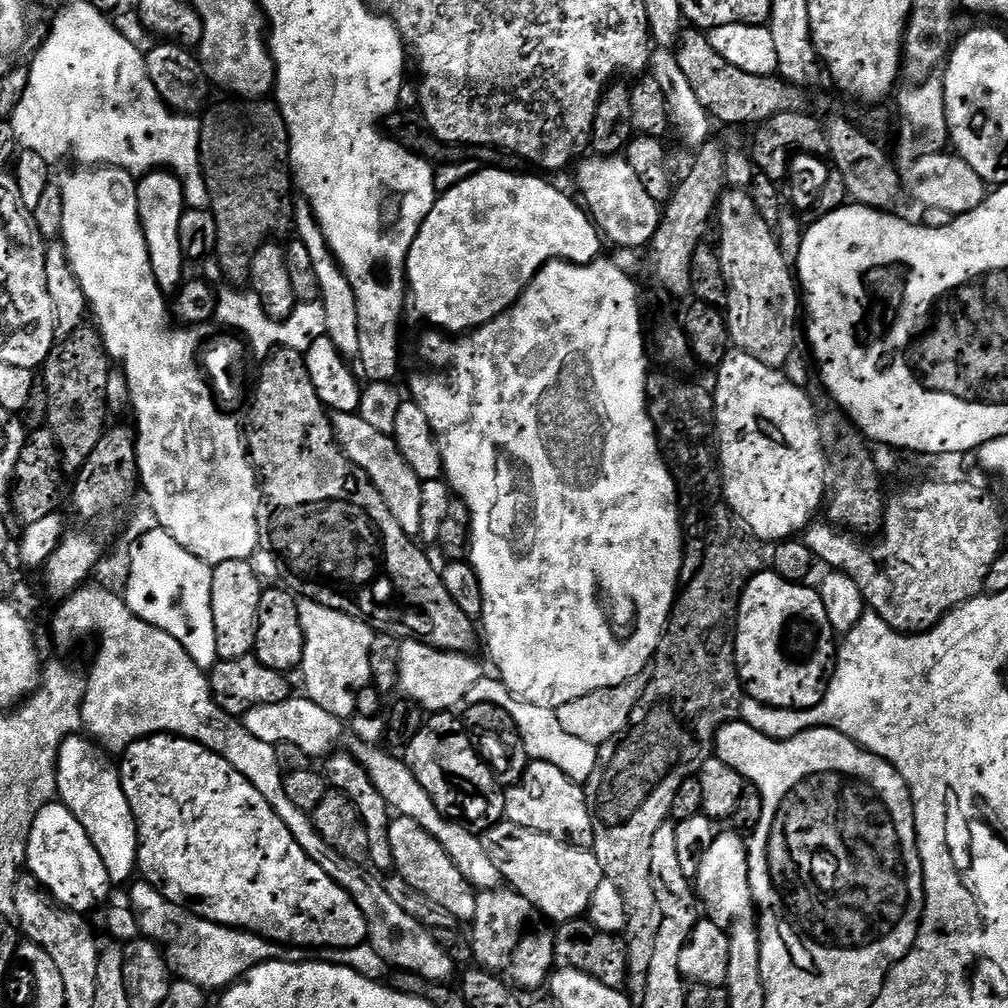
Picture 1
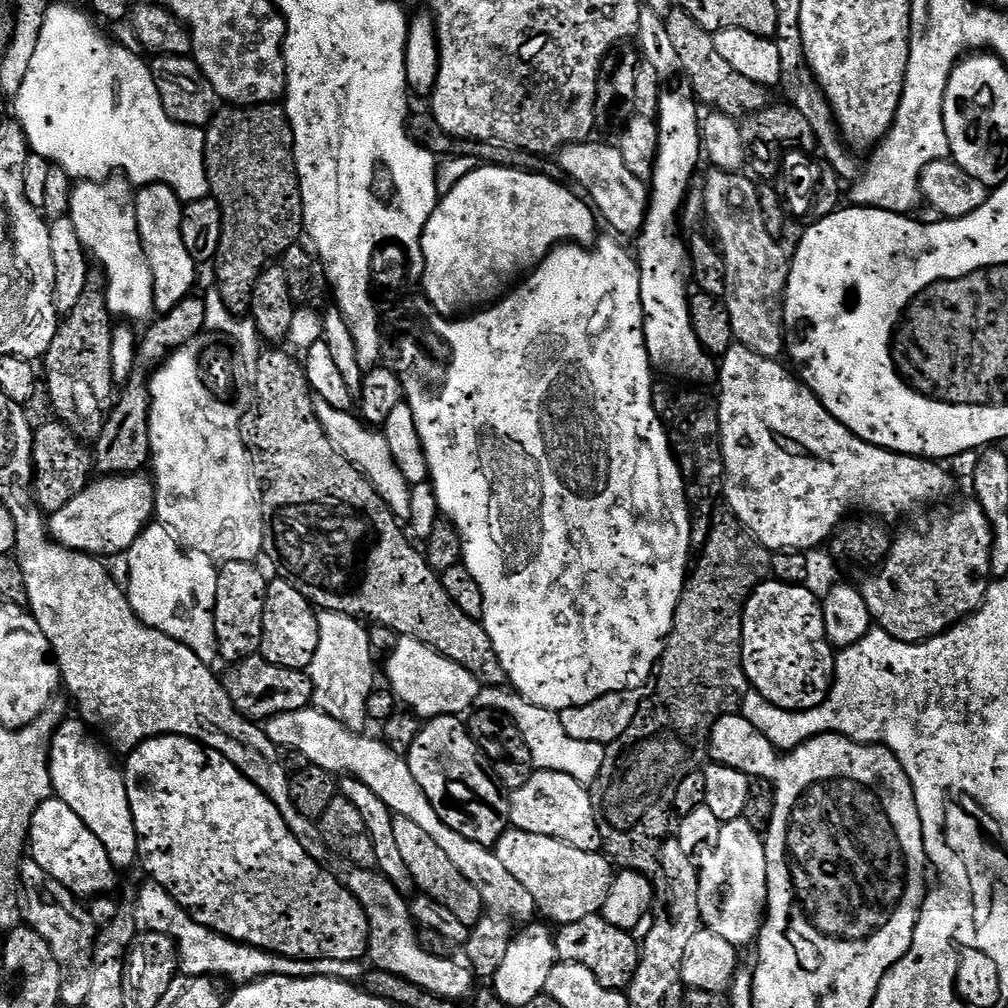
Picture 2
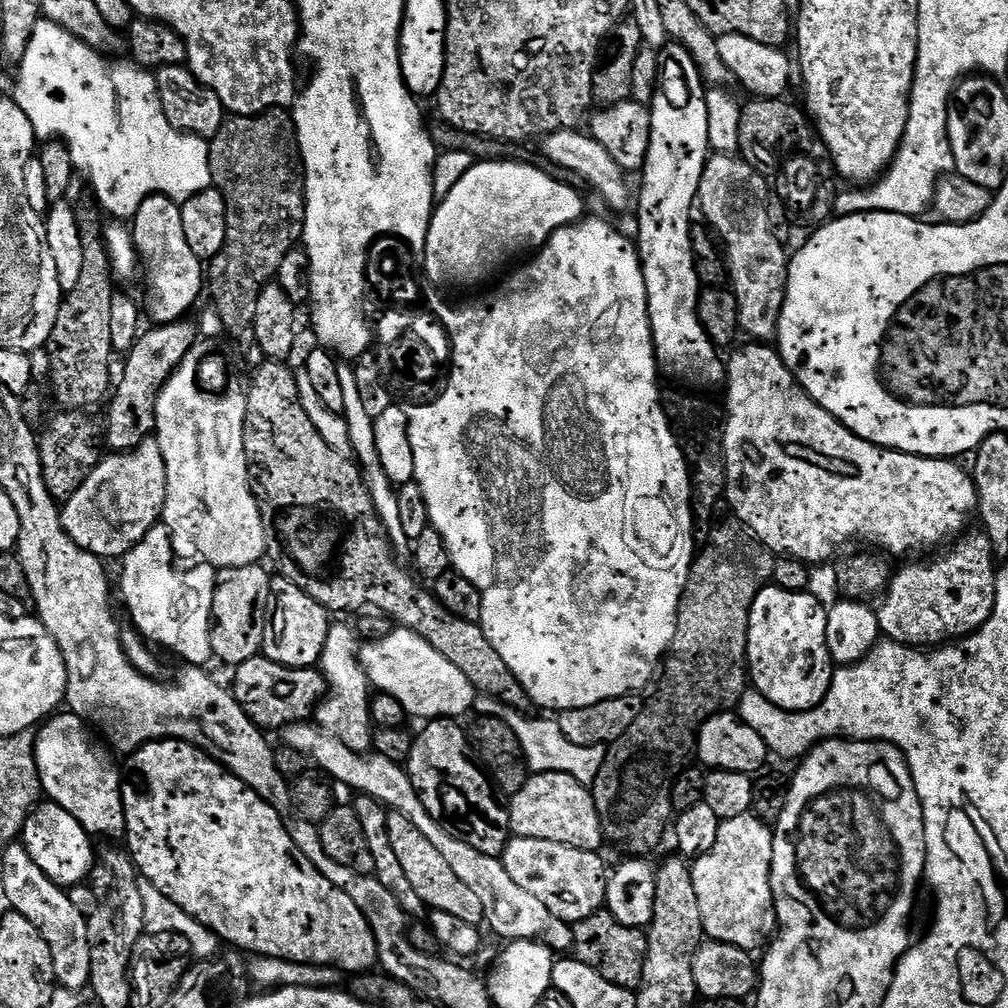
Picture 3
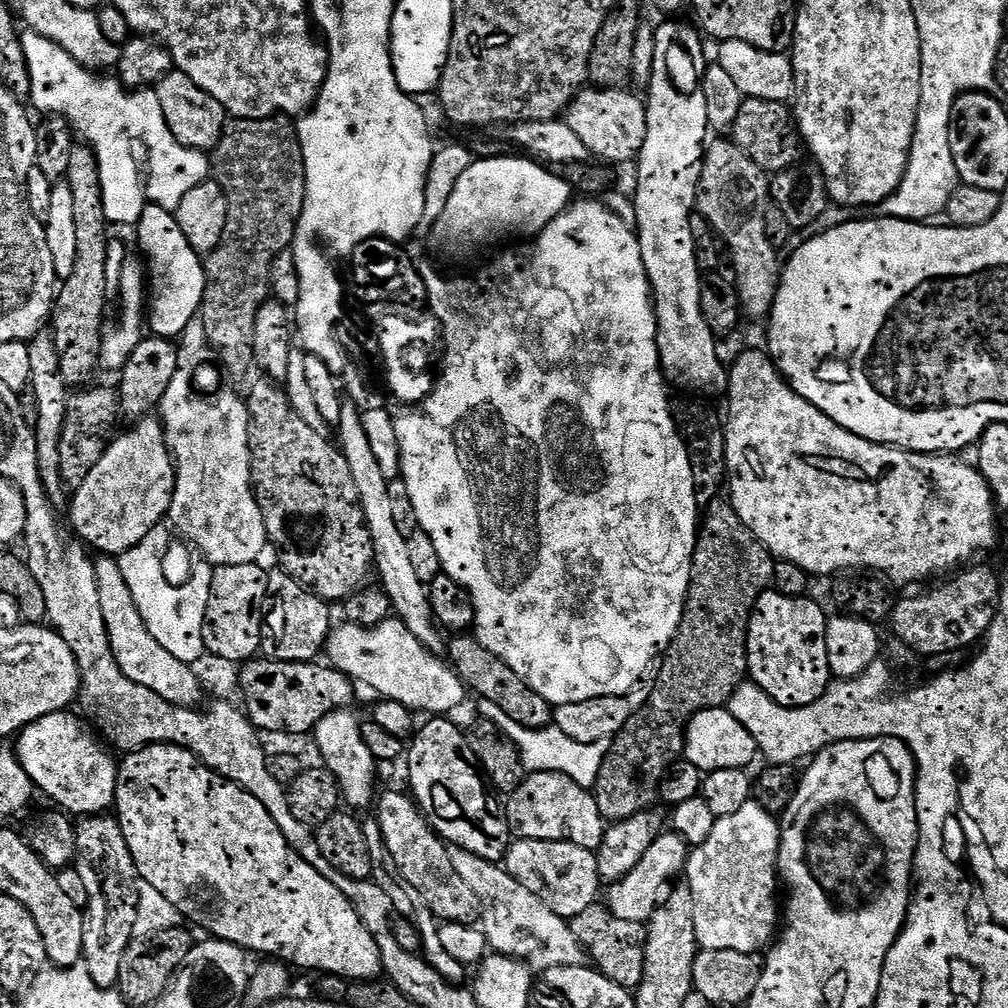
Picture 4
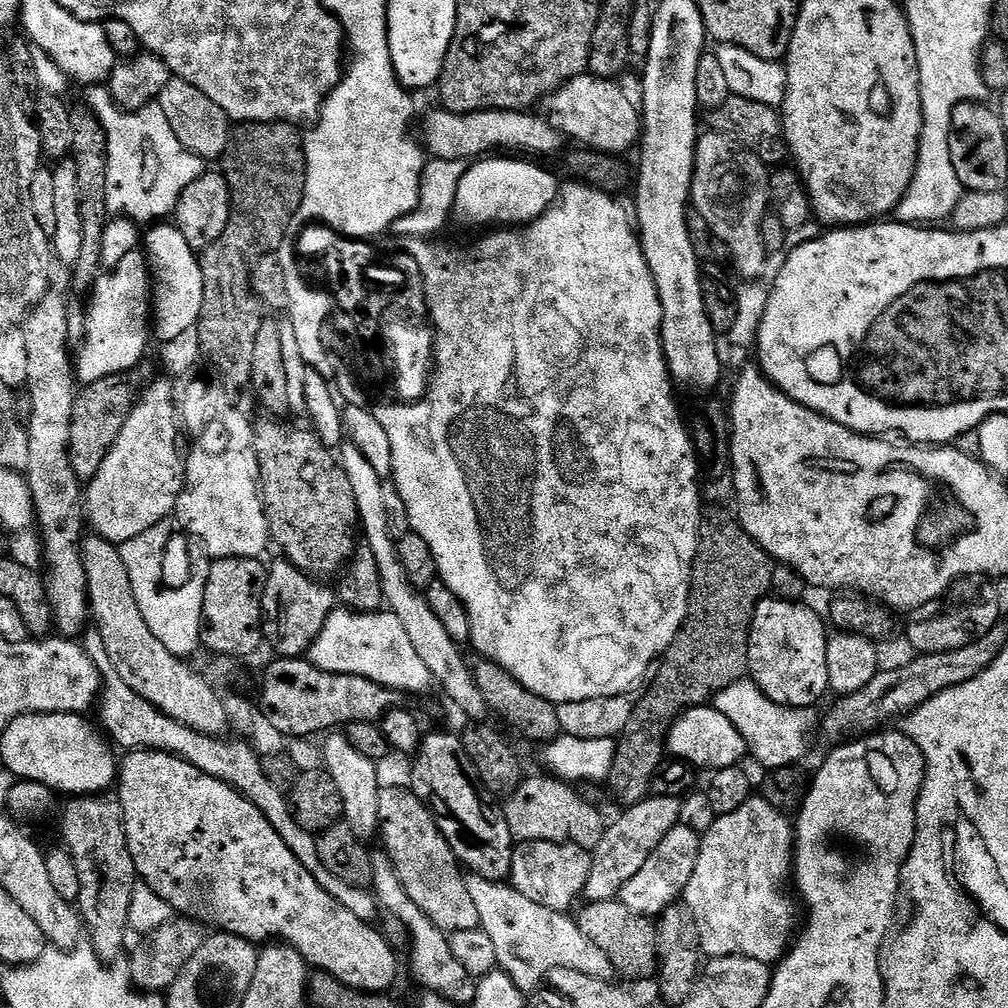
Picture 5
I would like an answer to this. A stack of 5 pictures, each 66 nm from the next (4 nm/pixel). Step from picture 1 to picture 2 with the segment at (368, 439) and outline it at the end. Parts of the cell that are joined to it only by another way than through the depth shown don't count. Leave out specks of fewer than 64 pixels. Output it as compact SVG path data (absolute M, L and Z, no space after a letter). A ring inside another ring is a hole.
M315 395L312 397L312 405L314 414L318 414L318 422L322 422L322 430L326 433L330 446L334 446L334 450L338 450L338 454L342 454L342 458L346 458L350 466L357 468L368 479L397 520L407 521L412 485L406 482L406 478L402 478L402 470L398 470L398 464L390 454L390 446L386 446L383 431L365 424L363 419L357 418L352 412L334 410L334 406L329 406L324 399Z

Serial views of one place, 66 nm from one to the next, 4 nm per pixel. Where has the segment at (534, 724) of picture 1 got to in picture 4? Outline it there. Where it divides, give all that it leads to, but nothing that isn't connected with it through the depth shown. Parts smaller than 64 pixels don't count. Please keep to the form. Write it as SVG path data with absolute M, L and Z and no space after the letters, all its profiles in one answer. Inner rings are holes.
M480 700L478 706L480 706L479 715L481 717L494 718L496 723L503 728L505 734L516 743L517 748L520 749L522 762L528 772L566 774L566 778L578 782L578 786L589 790L595 789L598 770L602 770L602 762L608 753L607 743L583 744L582 742L574 742L574 738L566 738L566 734L562 734L562 730L558 730L555 726L550 728L518 726L518 722L514 722L514 718L506 718L506 714L502 714L498 710L498 706L494 706L494 702L489 700Z

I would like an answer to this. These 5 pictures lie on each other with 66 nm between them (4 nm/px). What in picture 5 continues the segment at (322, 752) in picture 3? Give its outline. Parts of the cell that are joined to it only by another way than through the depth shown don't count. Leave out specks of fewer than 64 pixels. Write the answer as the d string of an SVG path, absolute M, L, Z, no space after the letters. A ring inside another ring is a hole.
M475 874L469 875L467 882L470 898L474 898L474 906L478 906L480 927L494 941L499 971L506 973L520 992L531 994L537 991L538 986L545 983L548 973L556 968L578 970L590 978L609 982L617 979L618 973L610 958L582 934L579 923L573 917L571 920L571 915L530 902L526 894L508 882L487 880Z

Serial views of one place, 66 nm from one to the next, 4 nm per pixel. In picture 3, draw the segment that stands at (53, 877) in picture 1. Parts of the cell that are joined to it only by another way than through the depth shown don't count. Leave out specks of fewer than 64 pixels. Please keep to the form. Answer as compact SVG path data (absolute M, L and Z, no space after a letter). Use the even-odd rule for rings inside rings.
M44 802L33 808L24 823L22 843L30 858L34 858L38 870L42 870L42 874L46 874L55 884L83 885L93 875L98 860L97 853L92 853L93 837L80 825L78 818L62 810L62 806Z

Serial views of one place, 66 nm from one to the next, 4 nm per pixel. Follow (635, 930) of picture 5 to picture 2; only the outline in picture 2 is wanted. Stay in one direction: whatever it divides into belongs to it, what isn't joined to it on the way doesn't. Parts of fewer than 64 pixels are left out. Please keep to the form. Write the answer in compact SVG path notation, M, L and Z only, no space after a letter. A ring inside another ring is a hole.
M603 915L578 918L578 922L563 925L555 933L556 954L563 963L586 966L594 978L607 988L627 989L640 965L642 944L631 931L619 929L604 920Z

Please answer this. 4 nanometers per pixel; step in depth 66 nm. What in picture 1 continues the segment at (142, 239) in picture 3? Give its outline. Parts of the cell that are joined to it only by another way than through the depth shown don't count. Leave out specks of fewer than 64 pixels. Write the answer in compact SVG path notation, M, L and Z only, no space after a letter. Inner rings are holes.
M153 170L139 177L136 193L140 225L150 250L150 264L156 281L165 294L175 293L186 276L186 261L182 254L182 242L178 238L178 222L182 222L182 214L186 210L184 184L170 171Z

